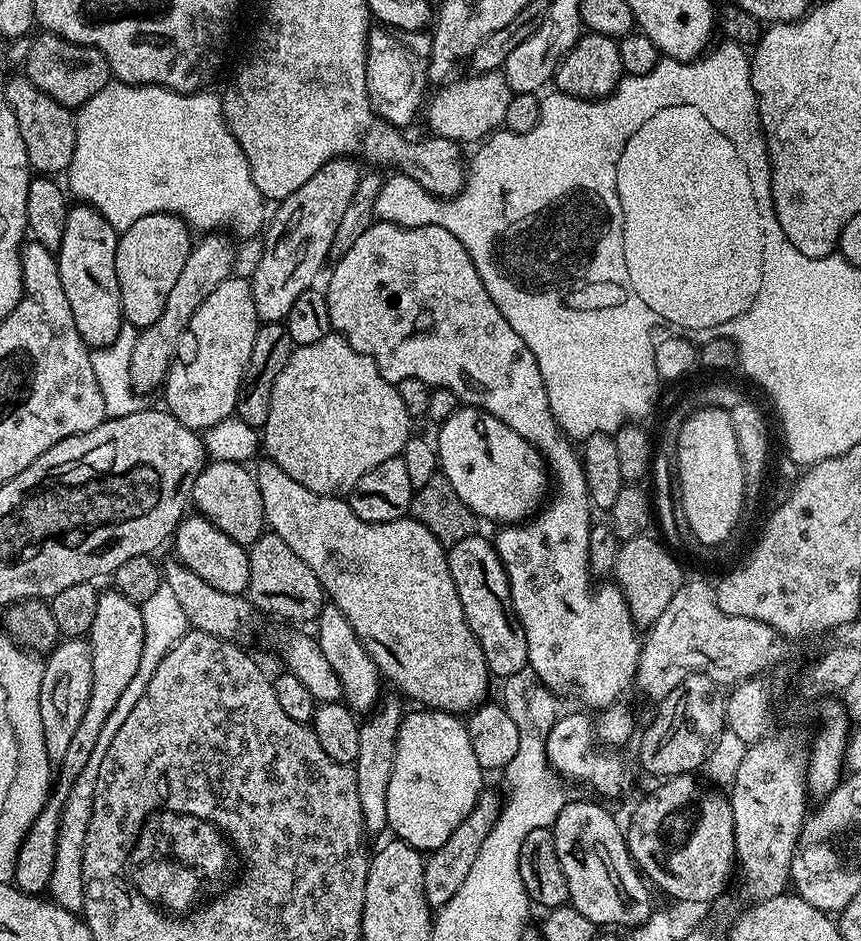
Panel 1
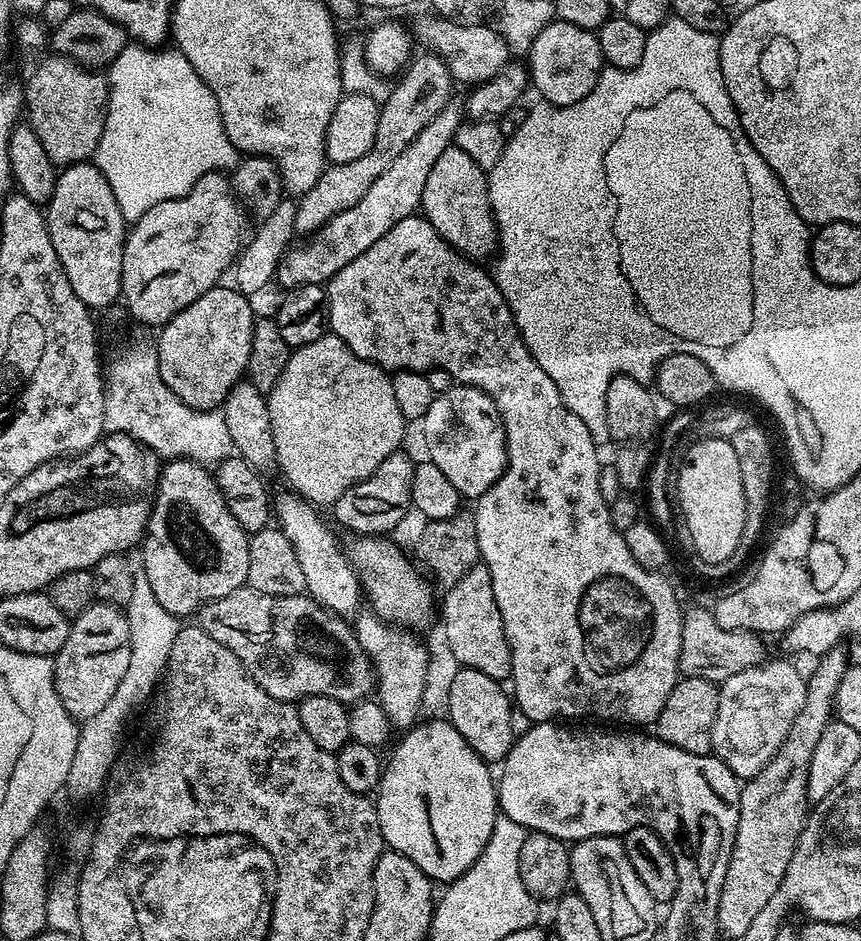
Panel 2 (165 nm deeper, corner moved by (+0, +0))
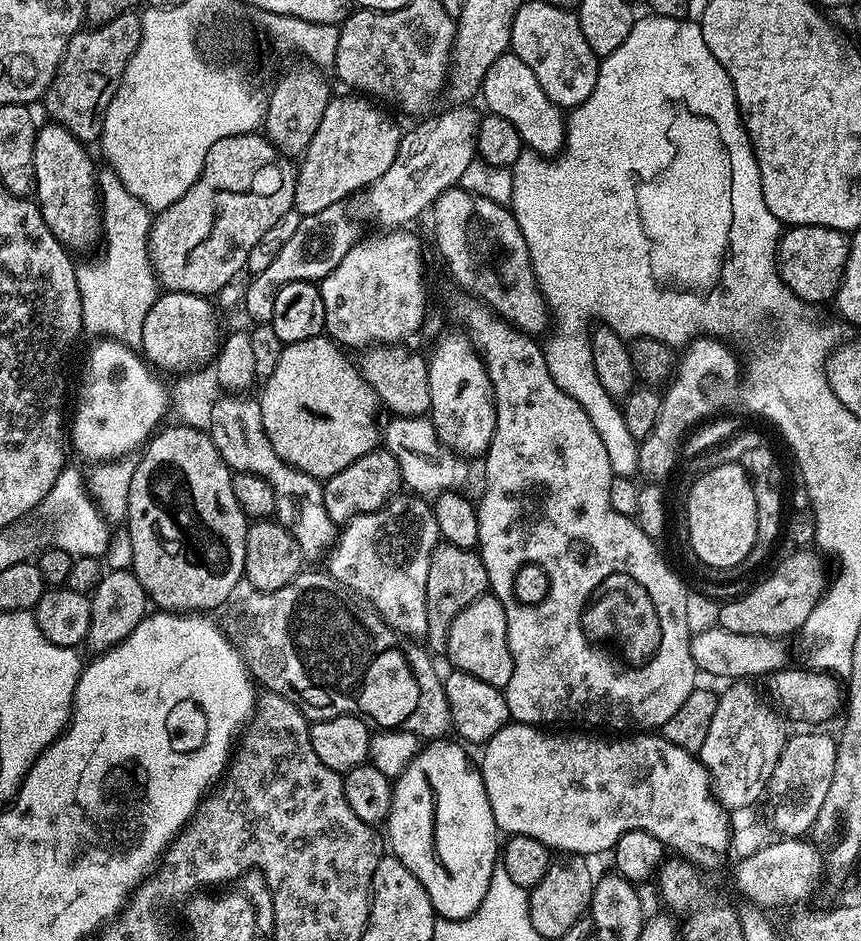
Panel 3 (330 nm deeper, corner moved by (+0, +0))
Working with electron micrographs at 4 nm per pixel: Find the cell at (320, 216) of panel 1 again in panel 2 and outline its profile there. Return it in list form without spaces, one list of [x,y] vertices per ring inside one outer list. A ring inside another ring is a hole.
[[[417,55],[403,69],[404,81],[391,89],[388,100],[379,109],[379,128],[369,152],[345,164],[333,163],[328,166],[330,168],[325,167],[317,175],[312,189],[299,197],[296,206],[297,233],[315,234],[328,221],[345,212],[350,206],[354,206],[358,198],[362,198],[362,194],[366,194],[366,190],[370,190],[373,182],[392,165],[394,158],[398,158],[398,154],[402,154],[402,150],[410,146],[415,136],[447,106],[453,95],[452,88],[454,89],[454,81],[452,75],[448,73],[448,66],[440,56],[424,55],[428,56]]]

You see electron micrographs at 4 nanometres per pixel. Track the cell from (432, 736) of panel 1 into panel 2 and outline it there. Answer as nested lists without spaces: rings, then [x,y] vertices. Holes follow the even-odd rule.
[[[447,719],[428,720],[407,729],[400,745],[392,752],[392,761],[387,761],[380,778],[380,787],[374,796],[376,813],[385,845],[391,851],[402,854],[422,870],[428,879],[447,886],[482,854],[486,842],[490,842],[490,830],[498,815],[498,784],[489,765],[458,734]]]

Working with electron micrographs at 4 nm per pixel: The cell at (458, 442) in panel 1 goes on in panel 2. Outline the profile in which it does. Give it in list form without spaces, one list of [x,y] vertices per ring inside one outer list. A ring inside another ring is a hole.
[[[453,383],[450,390],[432,397],[430,410],[422,421],[427,459],[460,491],[461,497],[481,496],[503,474],[508,464],[508,443],[504,437],[504,423],[498,410],[485,392],[468,384]]]

